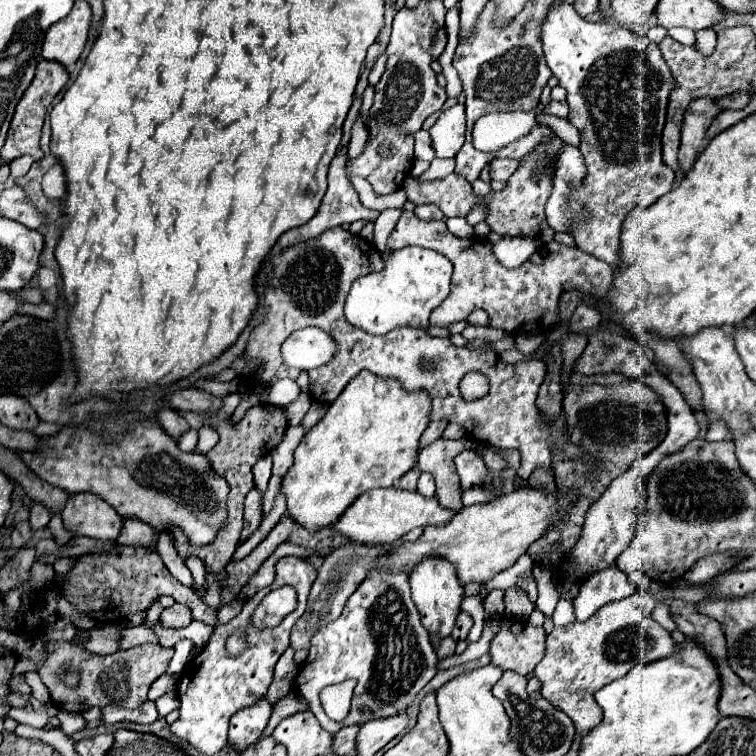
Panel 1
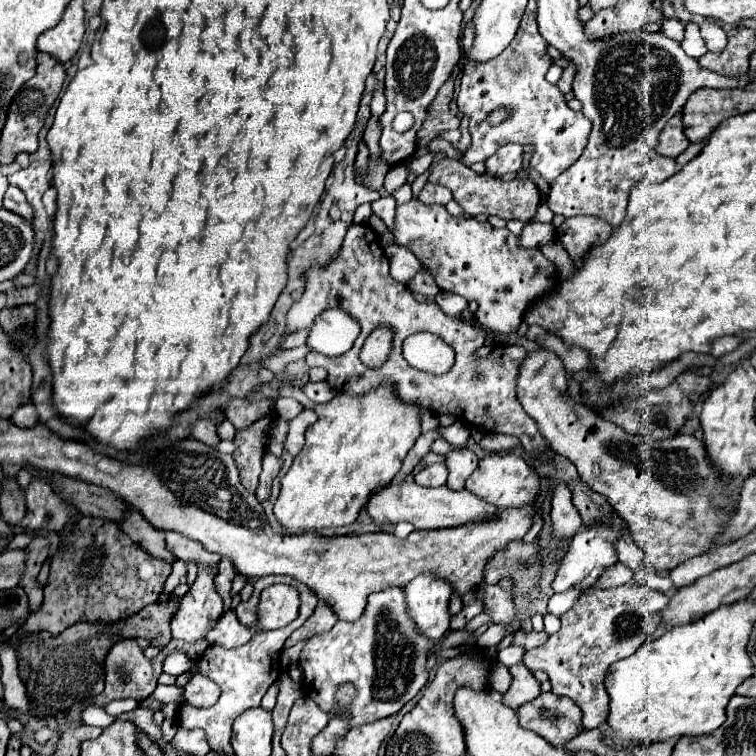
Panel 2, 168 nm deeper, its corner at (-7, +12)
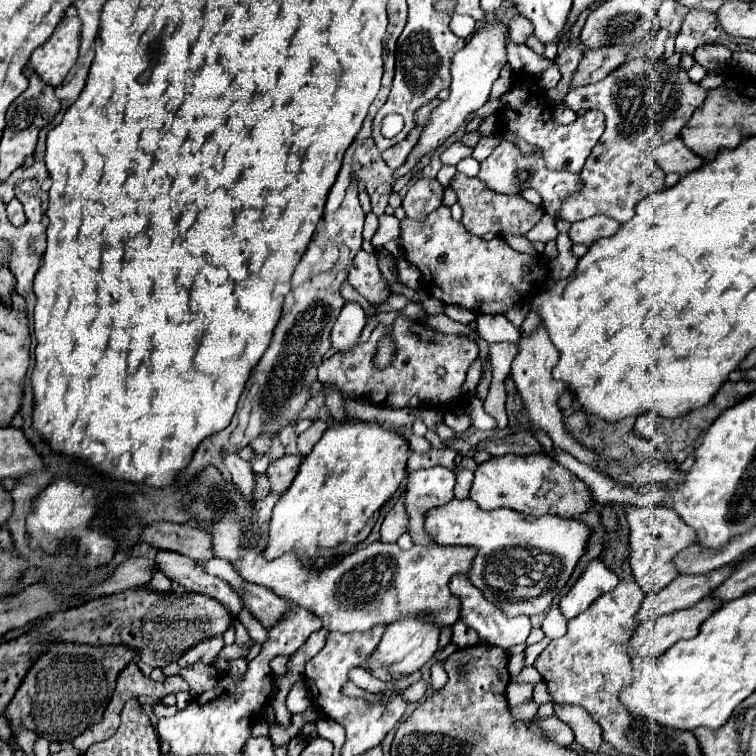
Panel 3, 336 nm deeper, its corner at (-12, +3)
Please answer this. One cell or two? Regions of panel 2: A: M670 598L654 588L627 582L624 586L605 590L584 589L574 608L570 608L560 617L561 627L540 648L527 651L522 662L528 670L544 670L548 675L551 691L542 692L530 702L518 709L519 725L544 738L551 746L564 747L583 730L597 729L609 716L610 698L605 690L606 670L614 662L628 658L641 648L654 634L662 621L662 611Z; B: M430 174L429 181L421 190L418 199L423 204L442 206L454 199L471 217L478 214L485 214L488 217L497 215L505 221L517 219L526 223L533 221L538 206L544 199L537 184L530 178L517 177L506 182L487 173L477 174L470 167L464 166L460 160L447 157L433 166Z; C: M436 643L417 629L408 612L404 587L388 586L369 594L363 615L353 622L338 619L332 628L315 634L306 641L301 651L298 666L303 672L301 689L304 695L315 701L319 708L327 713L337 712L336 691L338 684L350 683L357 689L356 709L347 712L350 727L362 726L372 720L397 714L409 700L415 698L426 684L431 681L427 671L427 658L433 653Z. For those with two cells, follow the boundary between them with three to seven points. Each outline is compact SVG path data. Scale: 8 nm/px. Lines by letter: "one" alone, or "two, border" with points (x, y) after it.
A: two, border (551, 691), (558, 695), (564, 695), (577, 706), (582, 712), (581, 724), (583, 729)
B: two, border (427, 181), (443, 185), (453, 198)
C: one

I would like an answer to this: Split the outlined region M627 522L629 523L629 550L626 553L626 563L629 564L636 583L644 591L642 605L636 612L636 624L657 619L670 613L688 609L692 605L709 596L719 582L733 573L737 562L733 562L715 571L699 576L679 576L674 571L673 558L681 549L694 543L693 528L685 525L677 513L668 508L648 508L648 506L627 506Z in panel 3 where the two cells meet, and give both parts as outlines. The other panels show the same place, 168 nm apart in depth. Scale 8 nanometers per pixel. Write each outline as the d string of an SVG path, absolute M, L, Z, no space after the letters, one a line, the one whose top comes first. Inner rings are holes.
M627 506L629 523L629 550L626 563L629 564L636 583L645 594L657 593L667 587L678 576L672 564L681 549L694 543L693 528L685 525L677 513L668 508L648 508L648 506Z
M737 562L699 576L676 576L667 587L657 593L645 594L636 612L636 624L657 619L670 613L688 609L709 596L719 582L733 573Z

